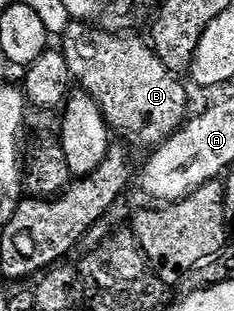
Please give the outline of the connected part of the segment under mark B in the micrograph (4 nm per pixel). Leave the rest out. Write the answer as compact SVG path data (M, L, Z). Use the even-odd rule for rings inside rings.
M73 19L59 37L59 48L67 59L67 67L71 67L74 82L99 103L110 130L117 132L118 129L131 144L162 145L185 124L190 112L189 93L181 86L182 78L163 67L159 55L146 38L144 41L141 37L132 37L129 31L114 31L108 27L96 29L88 20Z

